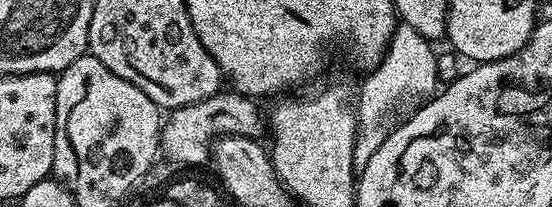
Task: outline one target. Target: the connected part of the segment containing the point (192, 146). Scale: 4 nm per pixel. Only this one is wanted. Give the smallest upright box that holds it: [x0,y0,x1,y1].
[160,92,264,166]

